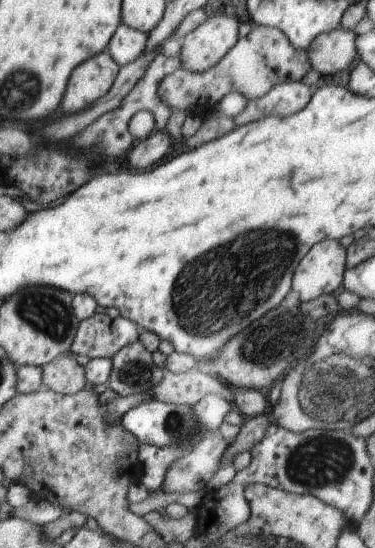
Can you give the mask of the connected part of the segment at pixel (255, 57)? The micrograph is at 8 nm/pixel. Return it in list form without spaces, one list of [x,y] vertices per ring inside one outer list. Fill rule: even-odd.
[[[254,25],[215,66],[205,72],[189,72],[179,68],[161,80],[157,94],[169,108],[192,116],[211,117],[217,111],[221,98],[230,92],[239,92],[247,100],[255,100],[265,96],[276,84],[301,81],[309,70],[311,64],[307,52],[293,48],[283,32],[275,27]]]

